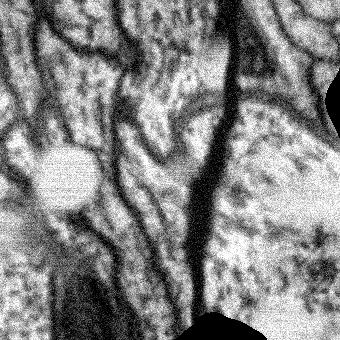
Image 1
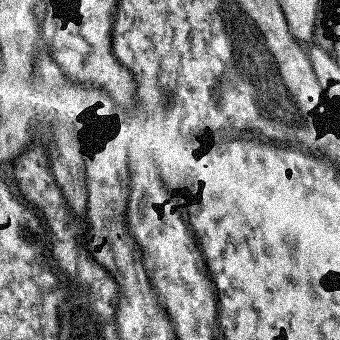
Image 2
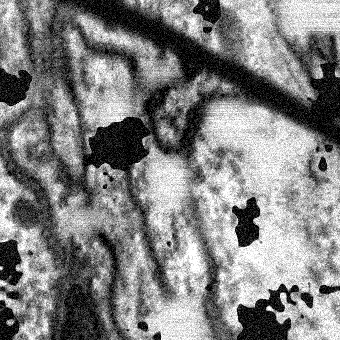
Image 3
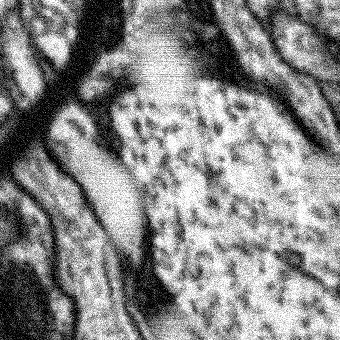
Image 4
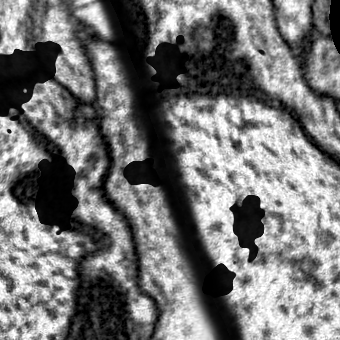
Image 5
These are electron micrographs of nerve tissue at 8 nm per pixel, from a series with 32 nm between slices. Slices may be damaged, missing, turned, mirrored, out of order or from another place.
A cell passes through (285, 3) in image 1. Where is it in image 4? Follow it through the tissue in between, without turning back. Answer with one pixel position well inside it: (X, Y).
(301, 47)

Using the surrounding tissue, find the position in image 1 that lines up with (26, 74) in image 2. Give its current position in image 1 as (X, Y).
(28, 48)

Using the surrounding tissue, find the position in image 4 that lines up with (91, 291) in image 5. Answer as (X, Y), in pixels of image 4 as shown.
(12, 285)

